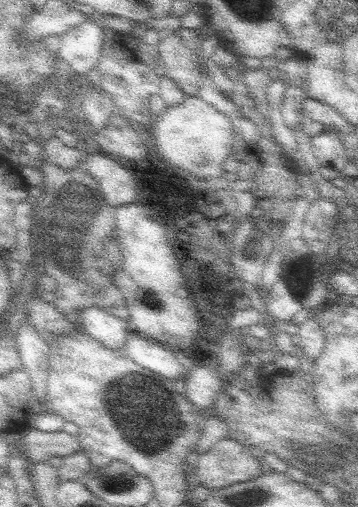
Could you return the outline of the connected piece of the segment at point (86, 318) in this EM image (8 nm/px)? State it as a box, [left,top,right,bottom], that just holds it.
[79,307,131,351]

